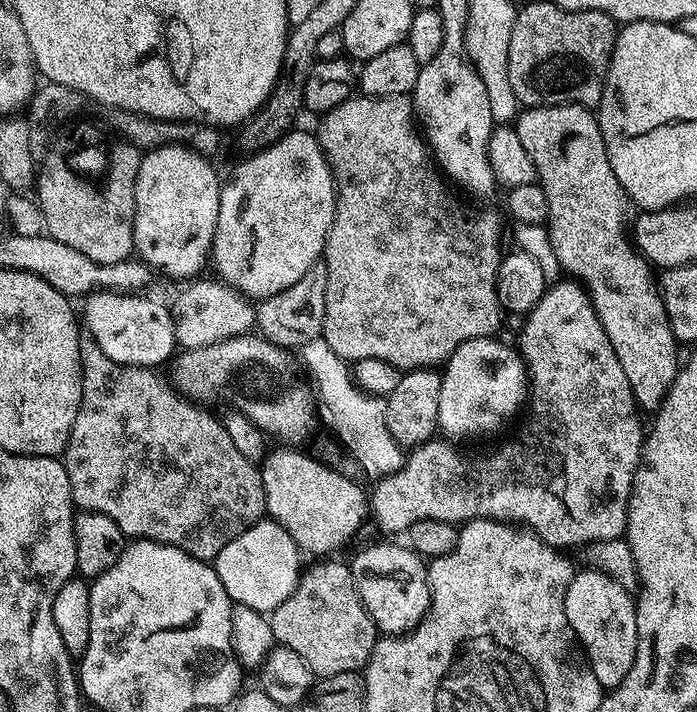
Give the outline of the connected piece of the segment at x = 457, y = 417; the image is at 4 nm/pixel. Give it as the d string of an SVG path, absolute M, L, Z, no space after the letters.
M485 338L466 342L458 346L443 365L442 394L438 394L438 428L449 441L488 436L498 431L523 404L525 407L530 381L524 357L513 345L511 348L498 341Z

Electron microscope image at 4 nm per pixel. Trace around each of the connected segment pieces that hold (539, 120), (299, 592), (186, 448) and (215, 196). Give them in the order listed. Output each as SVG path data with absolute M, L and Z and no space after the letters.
M543 104L537 108L524 108L517 115L514 127L518 138L522 138L522 147L526 149L526 154L530 154L530 162L534 162L536 179L546 194L546 202L548 203L548 222L546 227L550 236L550 246L556 255L559 271L583 284L584 291L592 299L594 310L602 322L602 330L606 330L606 338L610 338L610 342L614 346L614 354L618 354L618 362L622 365L622 370L626 370L626 382L630 382L637 405L641 409L649 408L649 410L655 410L659 408L661 400L668 395L668 387L676 381L676 373L678 371L676 350L678 341L672 332L672 318L664 305L661 285L658 283L657 277L656 280L652 277L652 272L654 273L653 265L649 264L644 259L644 255L636 249L633 237L630 235L630 216L628 220L630 201L627 194L622 190L618 178L614 178L614 170L610 170L610 158L606 154L602 130L596 120L593 109L583 104Z
M324 558L313 564L313 568L301 571L296 589L270 614L276 644L285 644L297 652L313 677L360 672L376 645L376 624L360 600L347 563Z
M87 334L80 337L80 368L84 371L82 402L62 453L73 505L114 518L125 537L177 544L209 562L215 561L226 542L265 519L266 494L259 467L234 447L219 415L211 416L207 407L181 396L175 387L160 388L164 380L159 371L106 358L98 342Z
M177 146L174 148L153 148L139 157L140 171L136 173L134 186L134 242L135 255L149 269L173 276L179 282L187 281L197 275L196 268L206 264L206 254L212 251L212 230L218 218L221 177L212 173L211 163L198 156L193 148Z

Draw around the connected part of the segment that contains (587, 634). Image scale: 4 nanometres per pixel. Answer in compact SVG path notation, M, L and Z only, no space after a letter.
M583 571L573 575L566 590L566 618L584 649L589 666L594 670L594 678L598 678L601 689L611 690L620 685L626 674L630 674L630 666L636 657L636 600L633 593L622 590L614 578L601 572Z

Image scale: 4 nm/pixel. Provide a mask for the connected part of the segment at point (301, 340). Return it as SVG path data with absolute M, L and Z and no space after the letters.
M317 262L294 282L294 286L286 286L278 294L259 301L255 305L256 328L259 335L279 348L289 350L303 349L311 340L321 339L324 335L324 315L326 314L326 278L328 267L322 262Z

